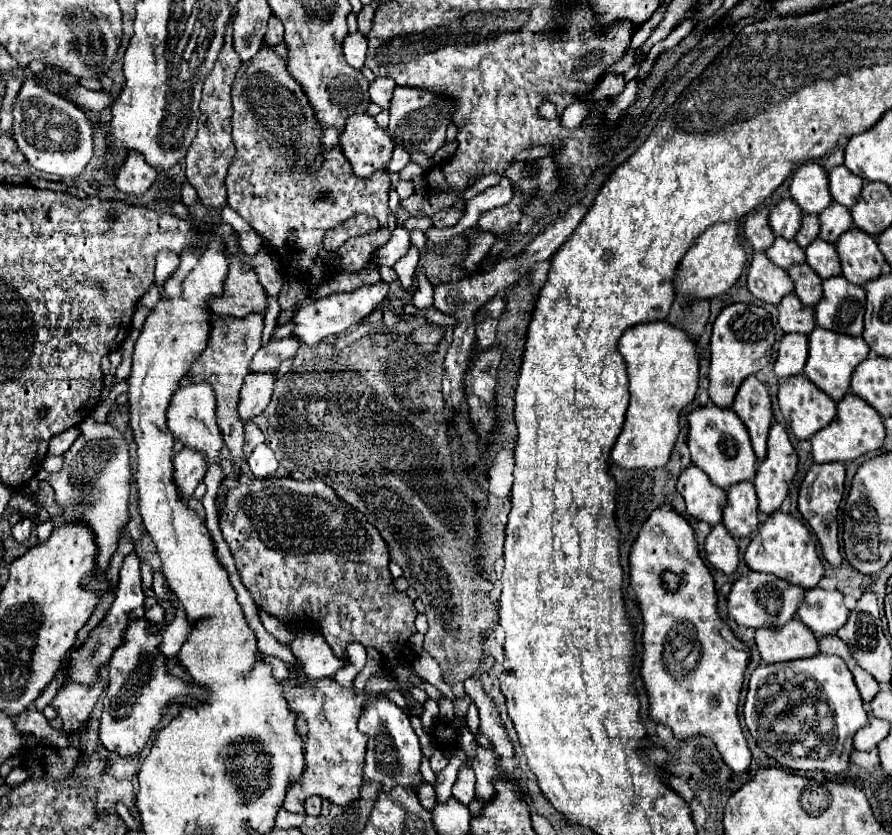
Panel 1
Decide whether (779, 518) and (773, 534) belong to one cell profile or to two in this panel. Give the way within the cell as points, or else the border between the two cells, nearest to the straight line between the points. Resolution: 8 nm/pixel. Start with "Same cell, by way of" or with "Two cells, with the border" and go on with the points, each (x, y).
Same cell, by way of (775, 529)

